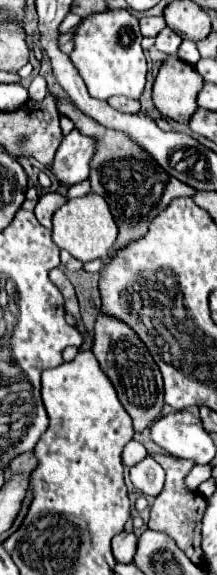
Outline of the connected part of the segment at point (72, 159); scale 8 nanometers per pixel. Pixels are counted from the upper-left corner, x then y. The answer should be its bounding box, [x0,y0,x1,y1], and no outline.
[43,128,95,186]

